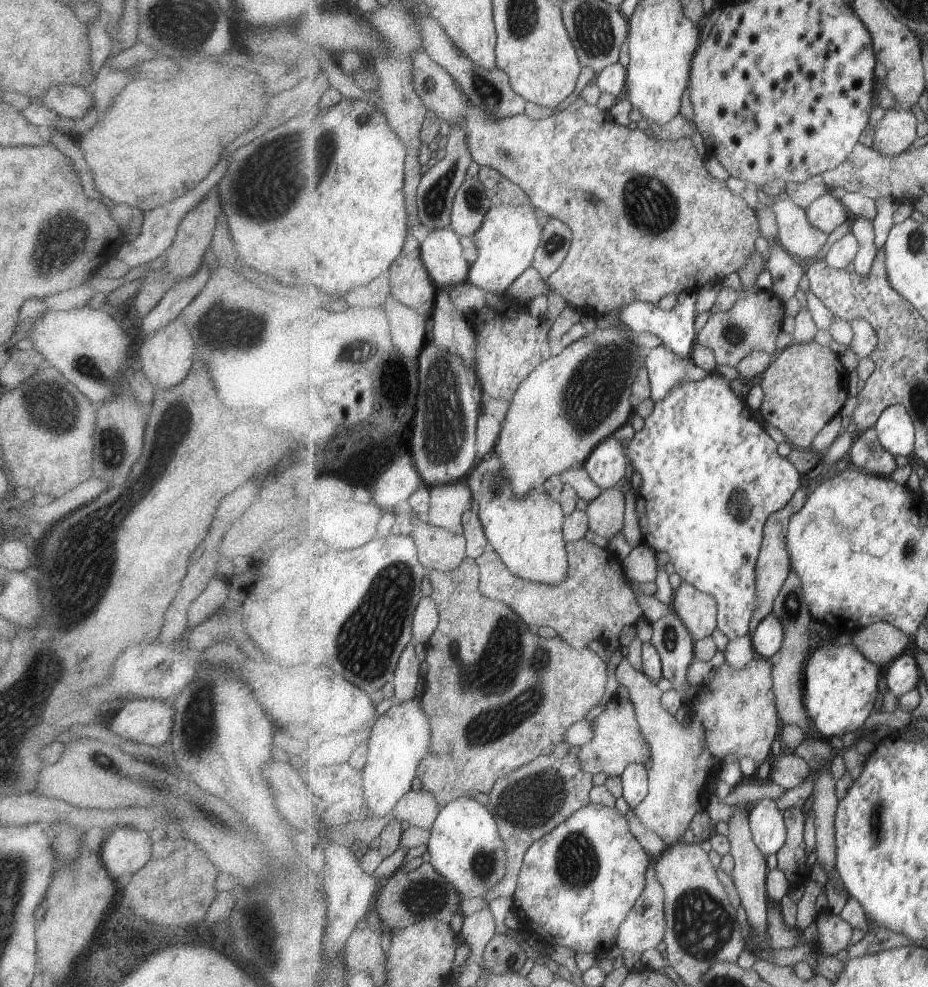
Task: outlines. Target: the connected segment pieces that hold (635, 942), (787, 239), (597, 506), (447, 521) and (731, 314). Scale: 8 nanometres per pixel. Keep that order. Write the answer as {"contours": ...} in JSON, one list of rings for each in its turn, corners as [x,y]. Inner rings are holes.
{"contours":[[[[658,859],[651,860],[646,874],[647,886],[644,893],[620,926],[617,945],[622,950],[633,950],[641,954],[645,950],[657,948],[661,942],[664,942],[666,892],[657,878],[657,863]]],[[[777,200],[772,209],[779,218],[778,241],[797,259],[803,259],[805,263],[811,262],[829,242],[828,234],[810,221],[804,208],[790,201]]],[[[613,487],[604,490],[599,498],[592,500],[587,506],[590,530],[594,530],[602,537],[612,539],[625,526],[625,492],[621,488]]],[[[464,479],[447,484],[434,486],[429,490],[430,504],[428,522],[435,526],[440,526],[460,535],[464,532],[463,513],[471,508],[473,502],[473,492]]],[[[772,289],[752,293],[740,292],[736,305],[728,311],[712,313],[698,334],[697,344],[710,348],[715,353],[718,364],[736,366],[747,355],[757,351],[776,354],[777,336],[781,334],[783,318],[786,316],[785,302]]]]}

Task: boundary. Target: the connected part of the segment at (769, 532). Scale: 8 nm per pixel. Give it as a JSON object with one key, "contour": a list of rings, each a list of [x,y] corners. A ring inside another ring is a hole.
{"contour":[[[803,485],[791,498],[789,504],[782,509],[776,510],[771,517],[768,518],[768,522],[764,528],[764,544],[760,552],[760,558],[757,565],[757,578],[758,578],[758,606],[754,612],[752,618],[753,626],[752,630],[755,630],[756,626],[769,614],[773,612],[774,602],[777,596],[781,592],[781,587],[784,585],[785,580],[792,571],[792,560],[790,550],[788,547],[788,532],[790,529],[790,523],[792,522],[792,516],[797,514],[804,508],[805,503],[808,501],[807,489]]]}

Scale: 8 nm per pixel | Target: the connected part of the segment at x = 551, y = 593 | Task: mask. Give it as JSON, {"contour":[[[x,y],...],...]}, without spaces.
{"contour":[[[586,537],[568,540],[565,548],[567,576],[556,585],[518,577],[495,549],[488,548],[476,558],[480,566],[481,592],[486,597],[513,606],[513,610],[531,626],[550,626],[576,649],[587,649],[593,640],[600,640],[604,645],[613,639],[617,641],[625,626],[635,626],[644,616],[638,596],[628,583],[622,561],[613,551],[592,543]]]}

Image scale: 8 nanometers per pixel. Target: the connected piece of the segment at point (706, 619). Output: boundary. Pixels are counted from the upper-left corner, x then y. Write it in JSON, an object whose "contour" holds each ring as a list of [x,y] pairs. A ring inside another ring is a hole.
{"contour":[[[682,581],[673,601],[673,612],[681,617],[694,638],[711,636],[718,624],[718,600],[701,592],[693,583]]]}

